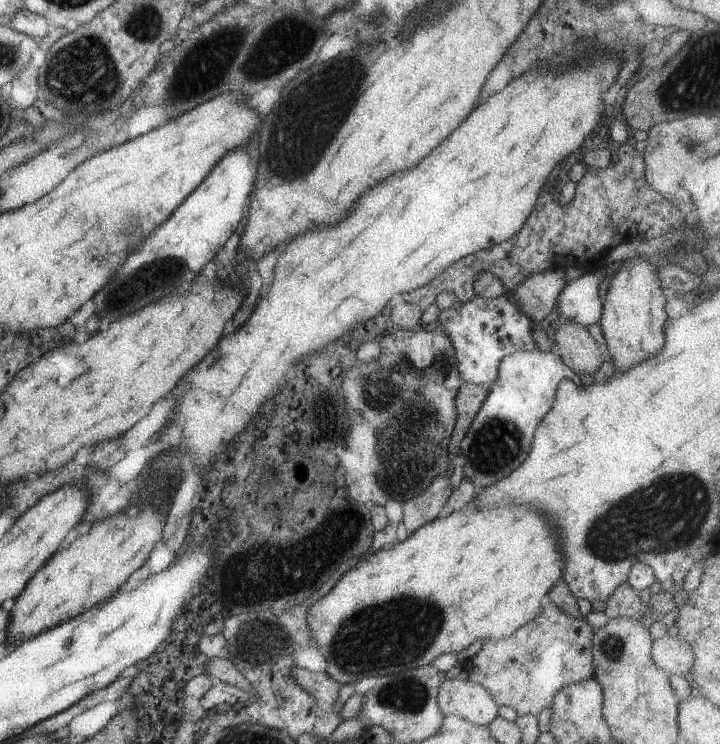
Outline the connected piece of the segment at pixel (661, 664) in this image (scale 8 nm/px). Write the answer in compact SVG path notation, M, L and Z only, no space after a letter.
M667 634L653 639L650 648L652 661L660 669L666 670L671 675L683 675L689 677L689 670L693 664L693 652L691 647L678 636Z

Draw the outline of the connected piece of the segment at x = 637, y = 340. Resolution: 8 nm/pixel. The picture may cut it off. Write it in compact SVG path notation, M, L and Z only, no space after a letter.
M632 258L623 262L623 266L610 278L599 319L605 340L605 357L619 371L626 371L663 348L663 322L667 318L663 306L669 295L659 288L659 279L655 274L657 269L647 258Z

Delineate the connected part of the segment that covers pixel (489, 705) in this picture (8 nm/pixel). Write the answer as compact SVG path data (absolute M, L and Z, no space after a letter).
M455 678L441 681L436 701L444 715L456 714L476 725L487 727L488 722L497 716L497 706L494 704L491 693L480 684L472 683L469 680Z

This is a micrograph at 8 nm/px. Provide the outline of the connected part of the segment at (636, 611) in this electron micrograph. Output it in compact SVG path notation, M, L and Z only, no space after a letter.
M626 582L619 584L609 595L605 604L603 611L608 619L629 617L639 621L647 610L647 606L639 600L637 591L633 592L633 589Z

